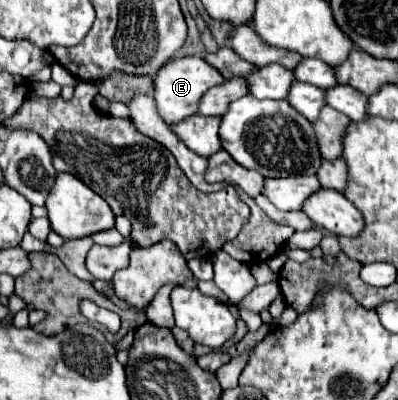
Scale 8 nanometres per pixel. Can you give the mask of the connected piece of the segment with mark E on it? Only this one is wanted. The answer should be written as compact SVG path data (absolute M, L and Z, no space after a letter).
M182 57L182 59L172 59L168 61L160 71L158 75L154 77L154 99L158 103L158 113L162 115L162 119L170 125L174 123L180 123L182 119L190 117L190 115L196 115L198 111L198 103L202 99L202 95L218 85L218 83L224 83L226 79L212 67L208 65L202 57Z

